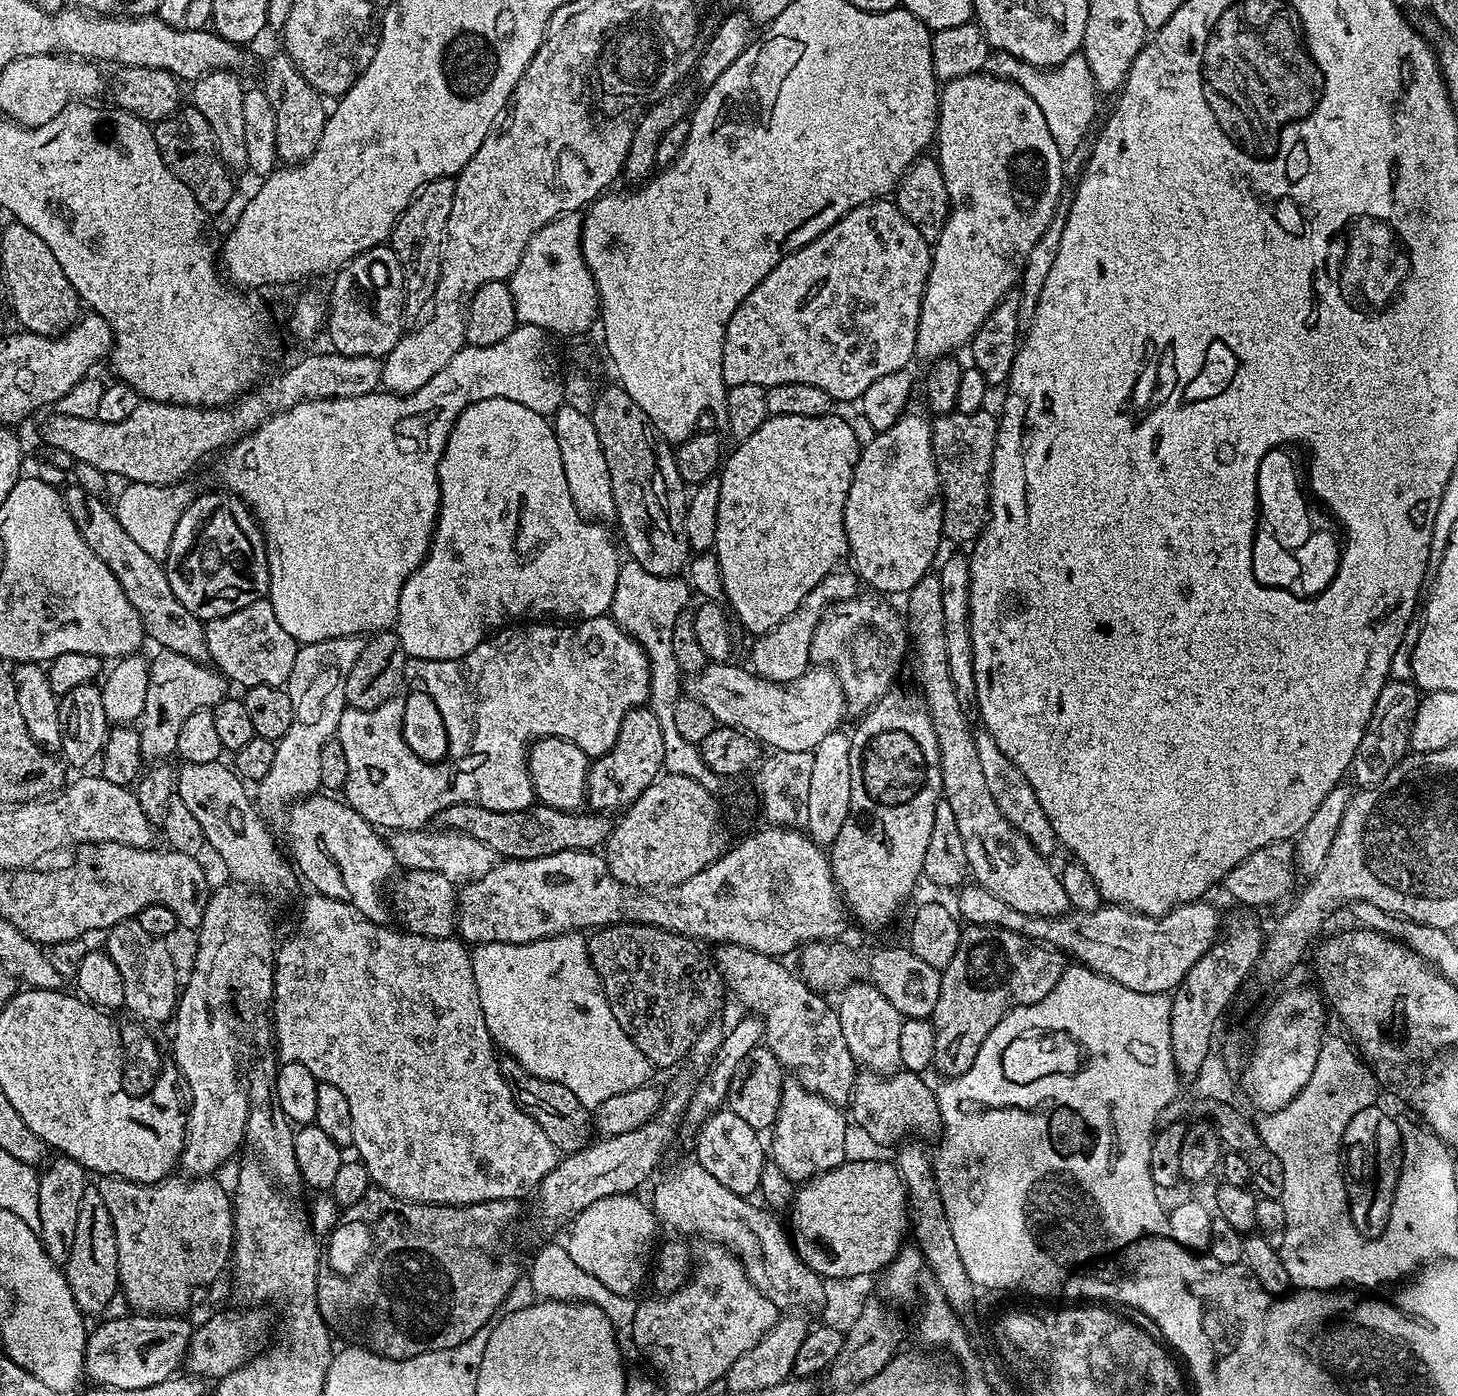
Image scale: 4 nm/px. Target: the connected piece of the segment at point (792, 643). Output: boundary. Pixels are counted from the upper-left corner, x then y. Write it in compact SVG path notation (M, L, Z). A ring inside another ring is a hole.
M837 570L826 574L826 578L822 578L822 582L818 582L818 586L814 586L814 590L810 590L806 598L802 598L798 610L794 610L790 618L778 622L774 630L763 632L751 641L753 644L750 668L755 675L775 684L792 684L804 676L812 664L810 642L814 639L814 630L818 630L818 622L824 617L824 613L841 602L855 601L861 591L859 588L862 588L862 581L855 571L844 571Z

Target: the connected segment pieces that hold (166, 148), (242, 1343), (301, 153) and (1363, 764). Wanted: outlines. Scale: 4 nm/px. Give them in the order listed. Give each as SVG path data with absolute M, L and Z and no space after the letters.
M184 106L173 116L167 116L155 124L154 131L158 154L162 154L162 162L166 162L170 174L174 174L174 178L178 178L178 182L194 194L194 202L198 202L204 212L215 214L222 211L232 200L233 173L218 154L210 122L206 122L194 106Z
M259 1309L244 1312L216 1312L205 1324L195 1325L183 1367L187 1375L201 1378L228 1376L247 1364L265 1347L264 1333L268 1330L268 1318Z
M278 52L267 62L264 78L267 91L280 90L280 96L277 95L275 101L274 122L277 161L291 166L299 164L301 160L308 160L310 154L314 154L314 150L320 144L322 130L327 120L328 108L324 106L326 102L323 95L306 82L304 76L297 70L296 64L284 52Z
M1389 679L1382 686L1378 698L1374 702L1374 710L1370 714L1370 722L1362 734L1362 742L1358 742L1358 750L1352 759L1350 776L1356 779L1357 789L1373 788L1398 766L1403 756L1409 755L1408 739L1414 722L1414 714L1420 705L1421 693L1415 684L1407 679Z

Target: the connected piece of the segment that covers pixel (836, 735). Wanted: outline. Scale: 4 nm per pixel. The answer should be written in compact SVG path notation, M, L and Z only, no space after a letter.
M837 730L822 738L812 753L813 772L809 783L809 817L806 834L823 848L831 847L836 841L850 806L850 746L851 737Z

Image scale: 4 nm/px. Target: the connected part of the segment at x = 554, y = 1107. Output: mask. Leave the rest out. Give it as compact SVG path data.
M505 1055L500 1060L500 1073L510 1086L516 1105L526 1114L530 1114L530 1118L534 1118L534 1122L538 1122L538 1126L542 1126L546 1138L550 1138L550 1142L557 1150L564 1154L577 1152L579 1148L583 1148L585 1144L589 1143L589 1109L585 1108L582 1102L578 1102L578 1098L574 1098L574 1094L570 1094L570 1090L566 1090L566 1086L562 1086L562 1082L554 1082L530 1074L513 1056L509 1055Z

